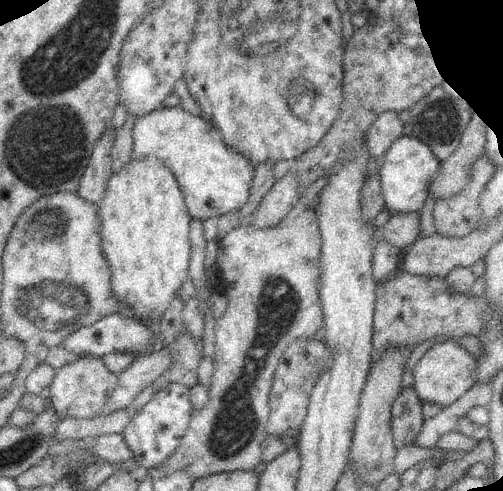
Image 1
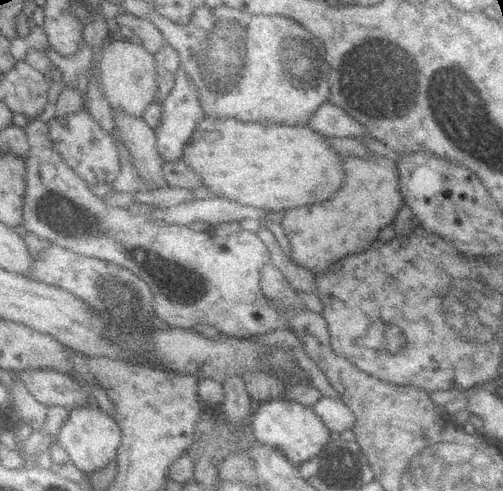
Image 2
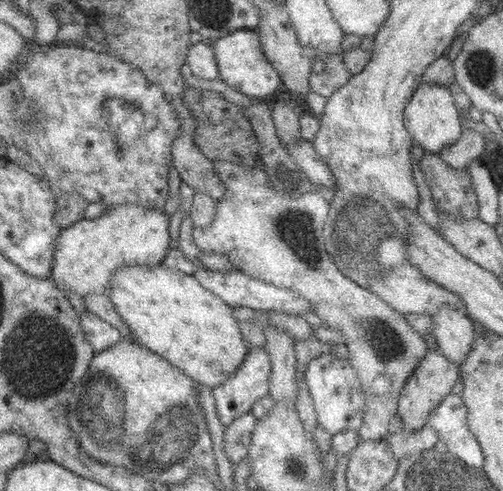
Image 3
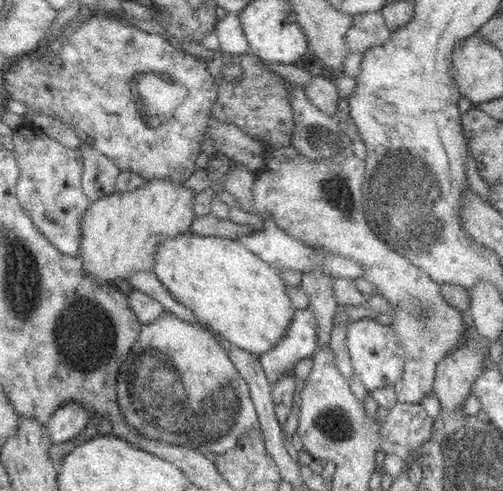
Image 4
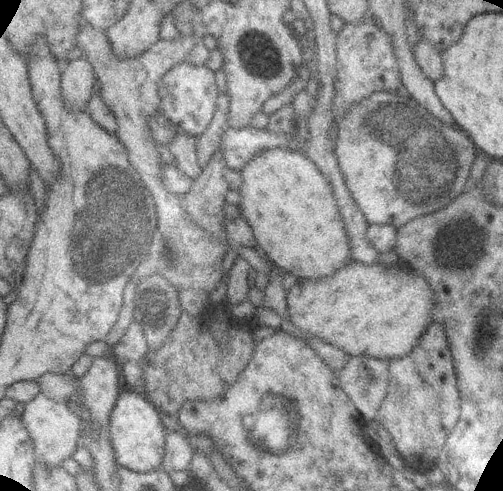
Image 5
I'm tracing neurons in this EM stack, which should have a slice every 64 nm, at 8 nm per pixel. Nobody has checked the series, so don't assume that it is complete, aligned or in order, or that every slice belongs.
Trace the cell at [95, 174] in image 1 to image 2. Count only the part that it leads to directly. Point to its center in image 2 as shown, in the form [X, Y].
[327, 120]

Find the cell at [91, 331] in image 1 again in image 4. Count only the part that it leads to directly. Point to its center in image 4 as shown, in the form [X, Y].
[304, 341]

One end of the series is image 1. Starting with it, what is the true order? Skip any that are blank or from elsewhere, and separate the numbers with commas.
1, 2, 3, 4, 5

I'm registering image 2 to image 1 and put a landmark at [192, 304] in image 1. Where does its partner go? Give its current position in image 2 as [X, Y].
[199, 197]

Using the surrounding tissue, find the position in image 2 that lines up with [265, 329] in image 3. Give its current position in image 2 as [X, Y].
[167, 186]

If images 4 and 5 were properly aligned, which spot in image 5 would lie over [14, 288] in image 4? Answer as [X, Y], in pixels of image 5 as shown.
[499, 322]

